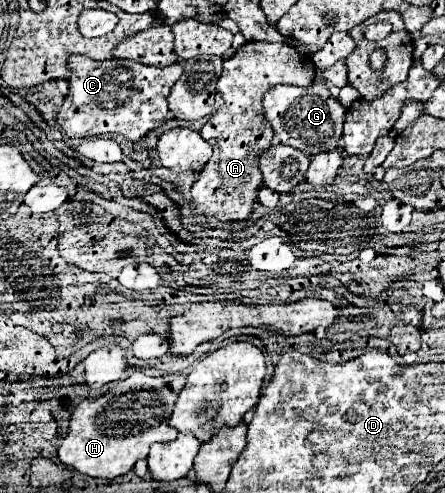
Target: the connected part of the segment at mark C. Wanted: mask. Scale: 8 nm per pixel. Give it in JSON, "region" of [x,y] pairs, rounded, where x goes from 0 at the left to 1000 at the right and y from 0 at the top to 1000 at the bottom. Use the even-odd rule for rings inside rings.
{"region":[[[160,114],[155,191],[128,231],[128,247],[160,280],[204,280],[222,272],[267,268],[285,284],[317,284],[339,264],[371,252],[380,239],[375,195],[384,174],[411,150],[402,126],[371,138],[321,134],[281,118],[254,118],[245,126],[213,126],[196,114]]]}

